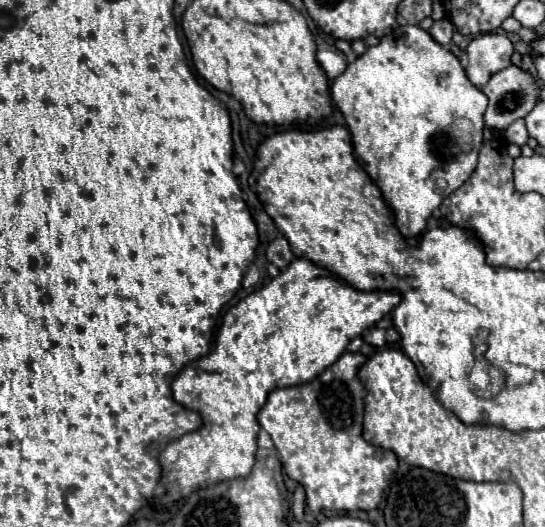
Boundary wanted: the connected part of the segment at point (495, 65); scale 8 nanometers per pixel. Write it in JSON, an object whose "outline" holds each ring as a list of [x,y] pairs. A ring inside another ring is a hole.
{"outline":[[[488,32],[488,34],[474,38],[470,46],[466,48],[466,54],[470,60],[466,74],[476,88],[482,88],[484,82],[492,78],[492,74],[512,64],[514,46],[504,34]]]}

